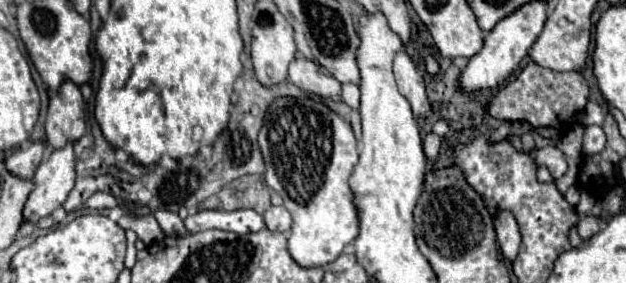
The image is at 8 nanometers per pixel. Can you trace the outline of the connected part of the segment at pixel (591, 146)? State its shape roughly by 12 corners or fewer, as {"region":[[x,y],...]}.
{"region":[[591,125],[583,135],[583,157],[605,149],[605,133]]}

